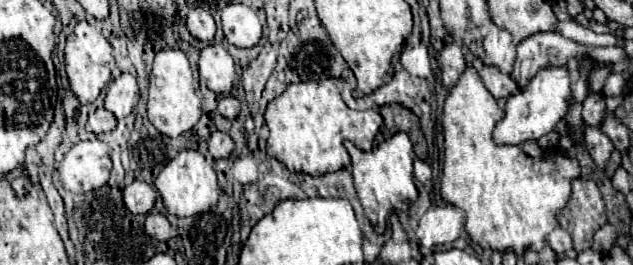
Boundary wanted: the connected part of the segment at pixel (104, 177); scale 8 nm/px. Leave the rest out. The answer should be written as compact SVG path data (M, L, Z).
M85 140L65 154L59 166L59 180L69 192L91 192L107 184L109 172L109 146L101 140Z

